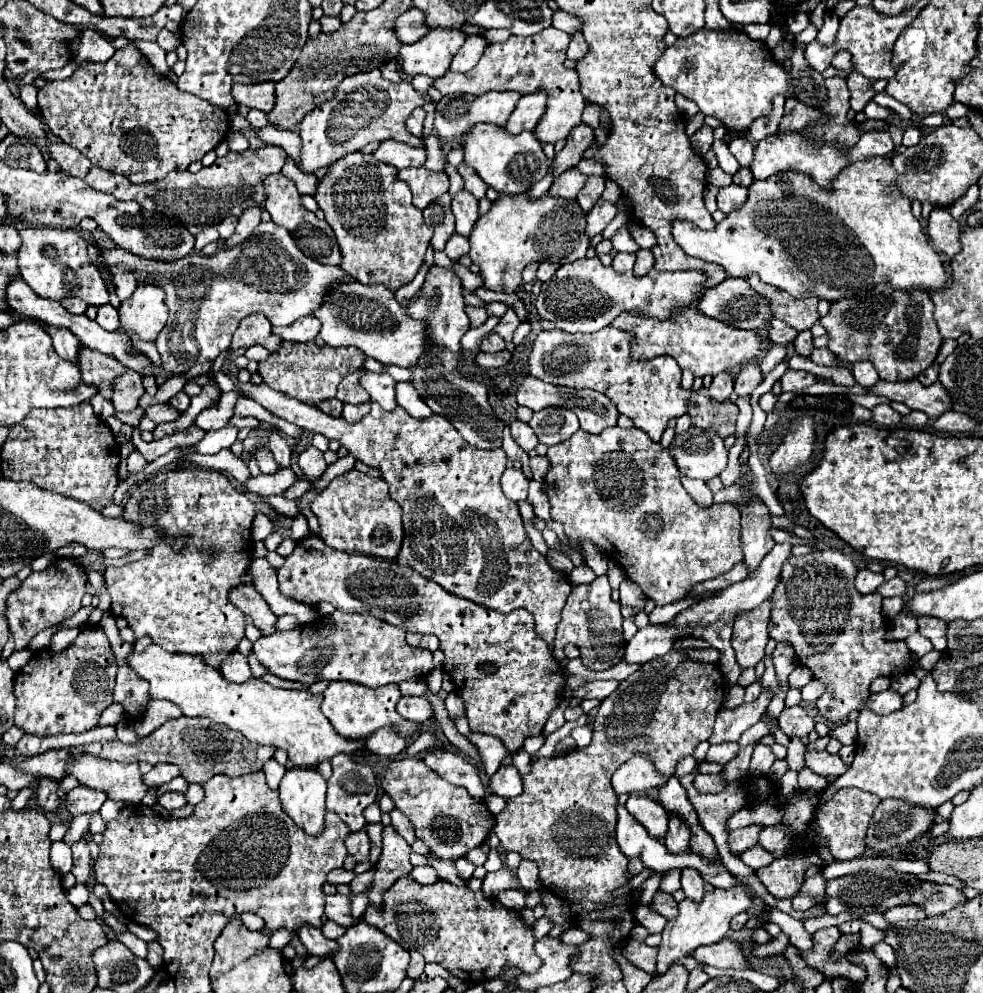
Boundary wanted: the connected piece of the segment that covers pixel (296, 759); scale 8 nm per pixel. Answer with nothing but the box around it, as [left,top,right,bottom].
[126,644,364,768]

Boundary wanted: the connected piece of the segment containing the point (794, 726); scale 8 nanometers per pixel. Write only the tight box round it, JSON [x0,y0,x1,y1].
[778,706,814,740]

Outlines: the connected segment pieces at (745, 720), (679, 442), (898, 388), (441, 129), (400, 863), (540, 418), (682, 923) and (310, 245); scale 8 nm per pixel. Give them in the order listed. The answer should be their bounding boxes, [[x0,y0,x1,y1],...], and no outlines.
[[708,690,772,744],[674,428,728,482],[868,378,952,420],[434,92,520,146],[370,824,412,904],[528,408,580,446],[654,884,750,976],[262,174,340,266]]

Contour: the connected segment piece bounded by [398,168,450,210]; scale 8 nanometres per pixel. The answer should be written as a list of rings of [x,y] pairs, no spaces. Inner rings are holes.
[[[404,168],[398,172],[398,180],[404,180],[410,186],[414,194],[414,206],[420,210],[448,192],[450,186],[444,172],[430,172],[426,168]]]

